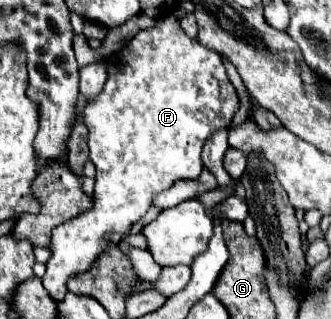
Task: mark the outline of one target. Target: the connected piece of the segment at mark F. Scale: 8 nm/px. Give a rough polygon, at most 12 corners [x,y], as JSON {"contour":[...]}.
{"contour":[[175,16],[109,56],[85,106],[93,208],[57,226],[43,286],[121,242],[203,170],[239,110]]}

